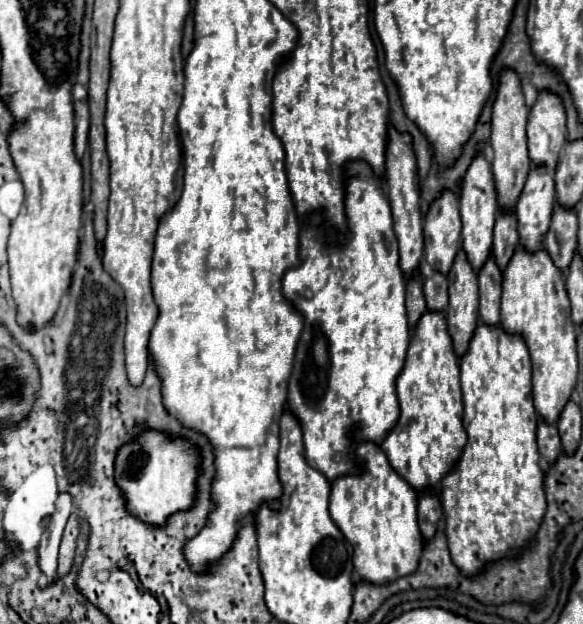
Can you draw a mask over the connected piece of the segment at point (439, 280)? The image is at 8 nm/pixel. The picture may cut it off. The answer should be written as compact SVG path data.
M433 271L433 275L425 279L423 293L425 293L429 309L445 311L447 309L447 275Z

